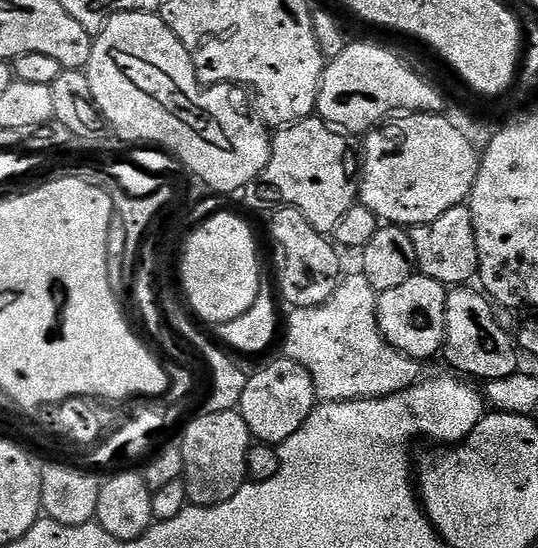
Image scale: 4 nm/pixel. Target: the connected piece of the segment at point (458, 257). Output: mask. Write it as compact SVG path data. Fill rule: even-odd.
M457 204L452 210L444 210L436 222L413 225L409 234L412 246L416 248L416 268L421 275L436 278L436 282L447 286L466 286L477 277L478 251L472 214L466 204Z

